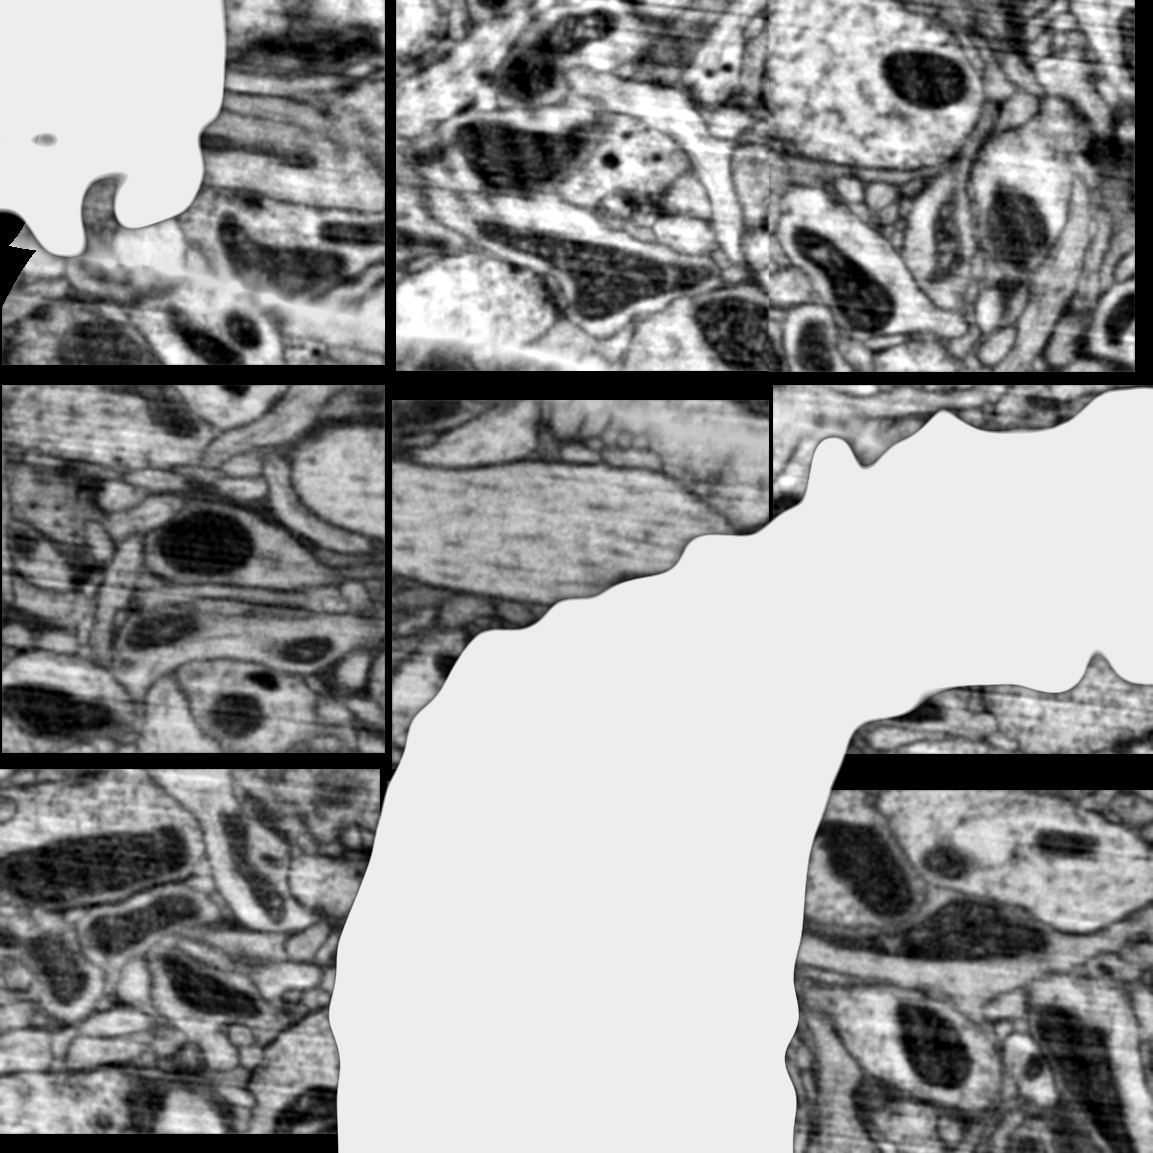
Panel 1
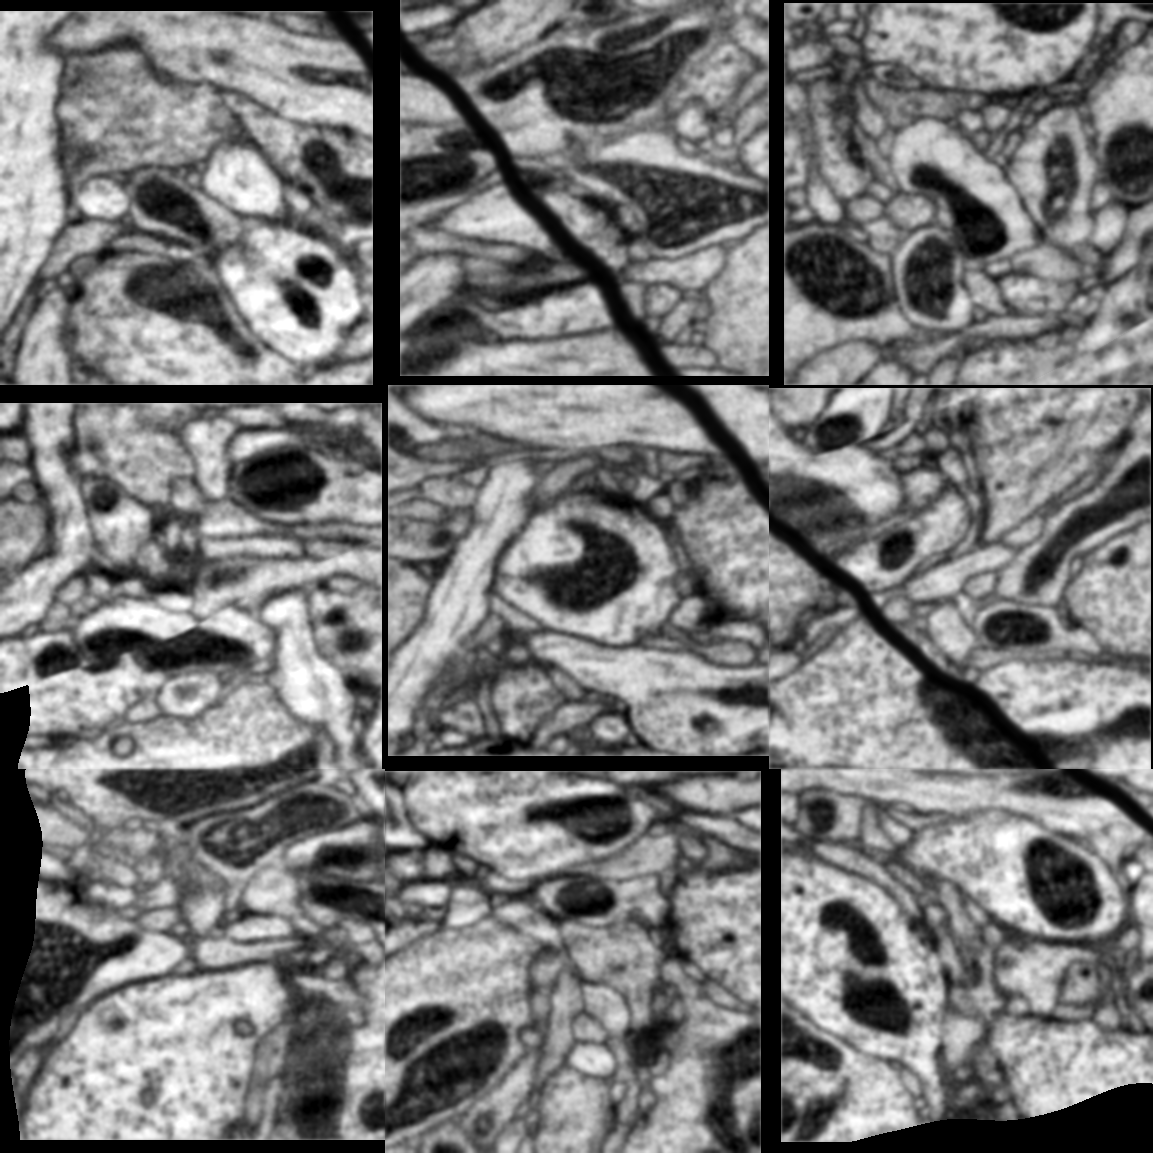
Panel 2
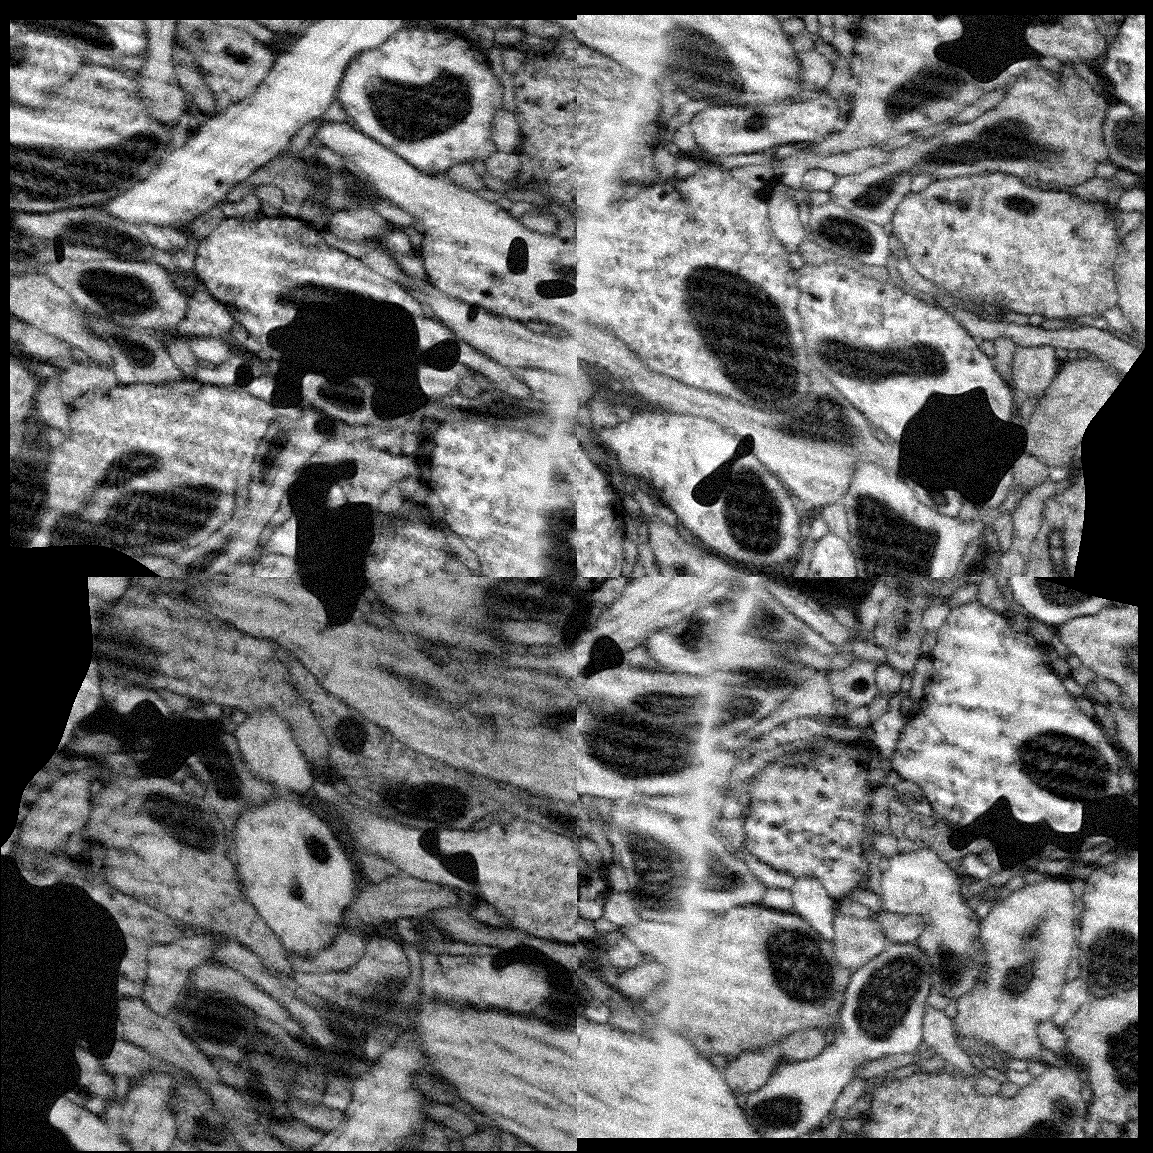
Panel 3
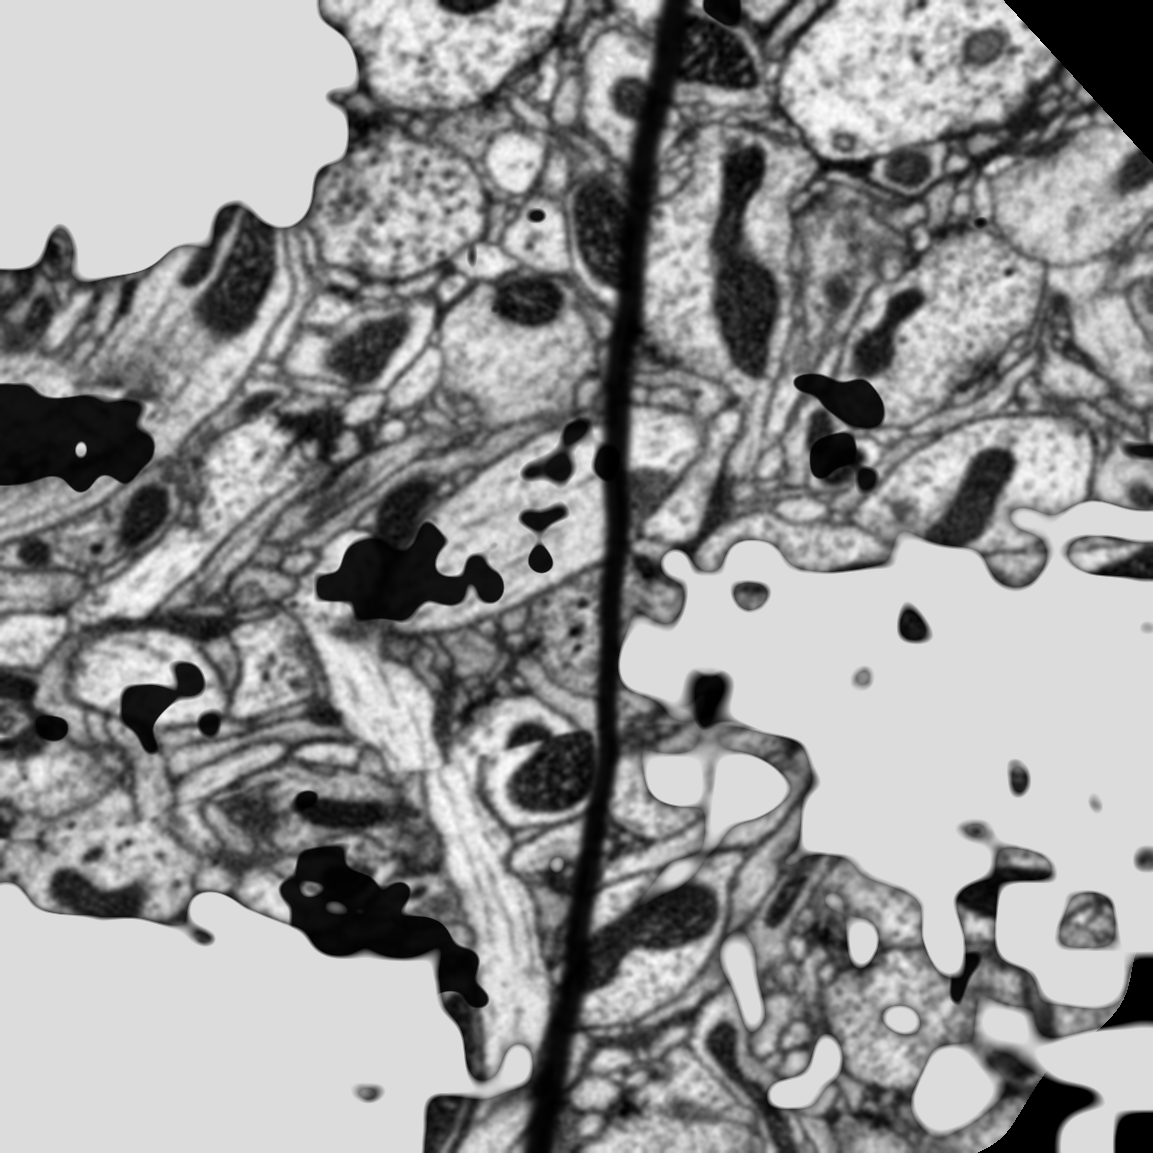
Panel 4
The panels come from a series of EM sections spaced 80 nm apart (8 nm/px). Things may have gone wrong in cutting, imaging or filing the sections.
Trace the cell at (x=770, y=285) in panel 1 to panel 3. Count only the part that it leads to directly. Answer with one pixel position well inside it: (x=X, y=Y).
(x=906, y=930)

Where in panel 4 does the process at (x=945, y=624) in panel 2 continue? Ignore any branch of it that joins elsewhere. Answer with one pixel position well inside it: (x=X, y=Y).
(x=805, y=510)

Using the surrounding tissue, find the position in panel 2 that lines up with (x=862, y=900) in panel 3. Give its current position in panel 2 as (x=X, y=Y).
(x=876, y=197)

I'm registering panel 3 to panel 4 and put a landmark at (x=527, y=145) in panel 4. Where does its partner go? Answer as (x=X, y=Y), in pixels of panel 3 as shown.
(x=931, y=888)

